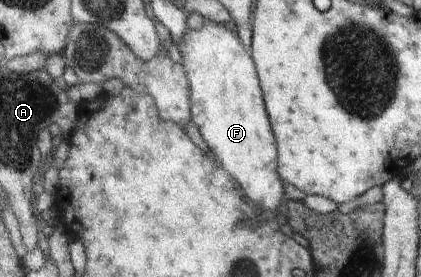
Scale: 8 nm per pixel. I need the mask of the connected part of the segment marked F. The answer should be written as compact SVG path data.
M205 19L205 24L200 30L187 28L188 33L179 49L184 59L182 65L186 69L187 78L191 84L191 119L210 151L220 161L220 165L228 169L228 173L232 173L232 177L236 177L240 185L244 185L244 193L248 193L248 197L252 197L256 205L270 211L270 215L274 217L278 213L280 203L286 204L288 199L284 194L282 185L284 181L278 177L278 138L272 129L271 118L267 114L254 58L248 55L248 50L245 49L239 37L236 37L230 29L222 27L222 23L216 24Z

